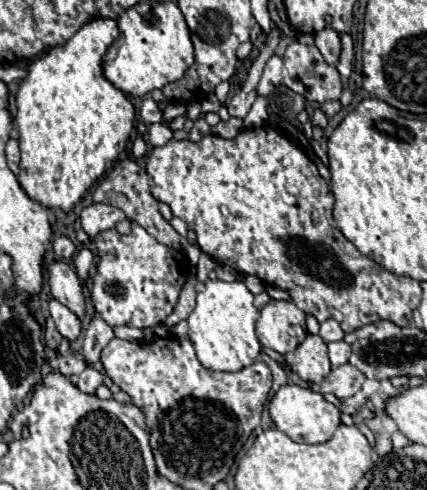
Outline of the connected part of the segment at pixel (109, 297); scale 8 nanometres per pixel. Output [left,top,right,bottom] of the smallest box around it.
[92,224,190,328]

